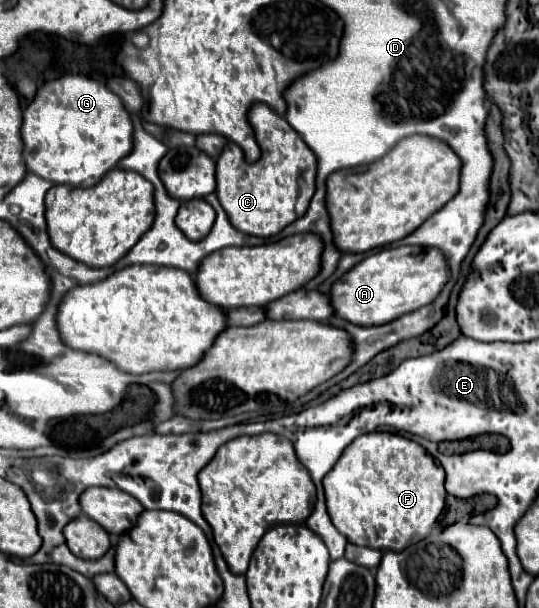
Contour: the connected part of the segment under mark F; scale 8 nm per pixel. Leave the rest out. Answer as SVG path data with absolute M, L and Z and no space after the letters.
M372 432L354 440L342 454L342 460L334 466L334 472L324 478L324 492L328 514L350 544L394 552L426 538L432 532L432 526L442 514L446 502L444 468L420 444L390 432Z

